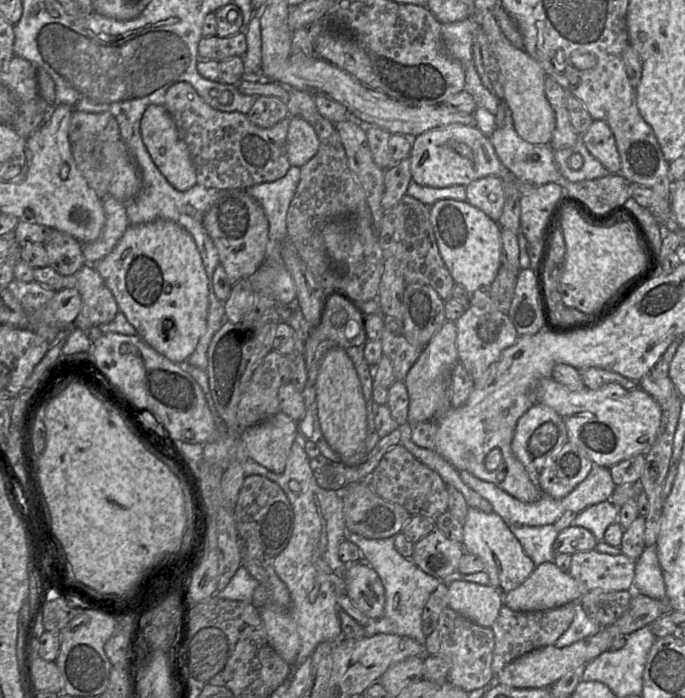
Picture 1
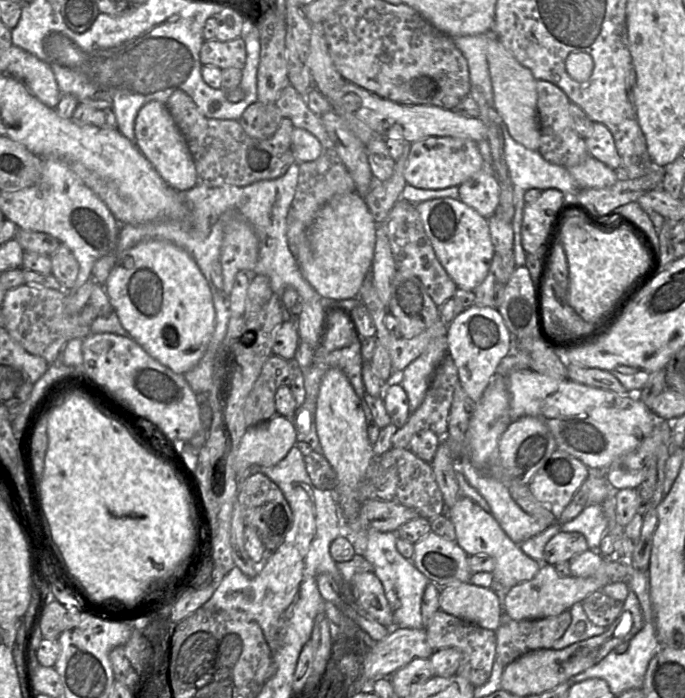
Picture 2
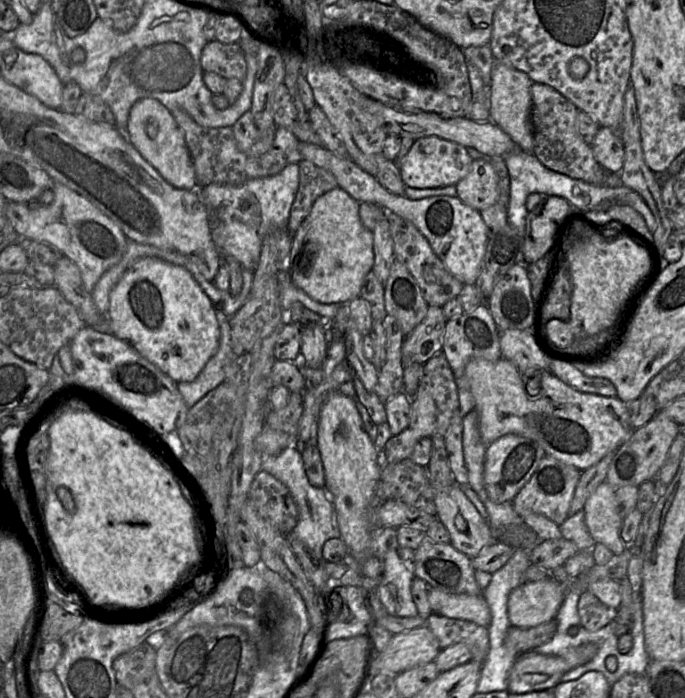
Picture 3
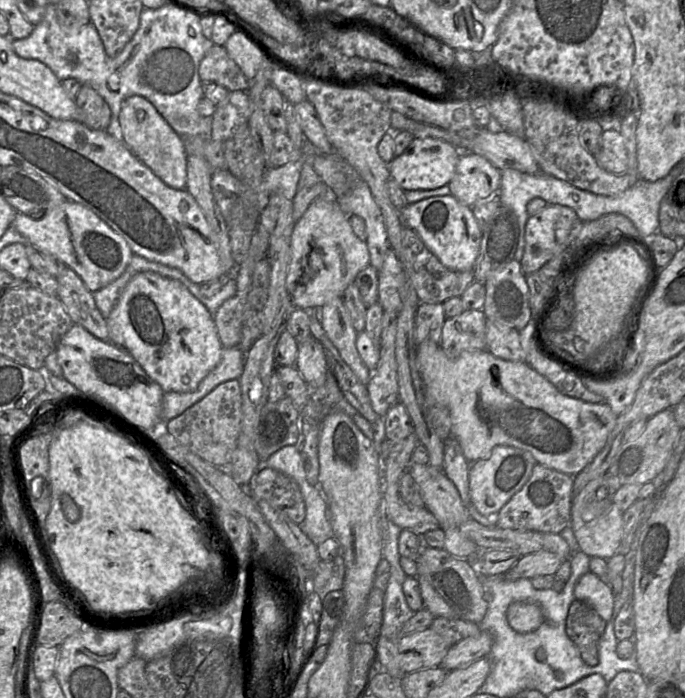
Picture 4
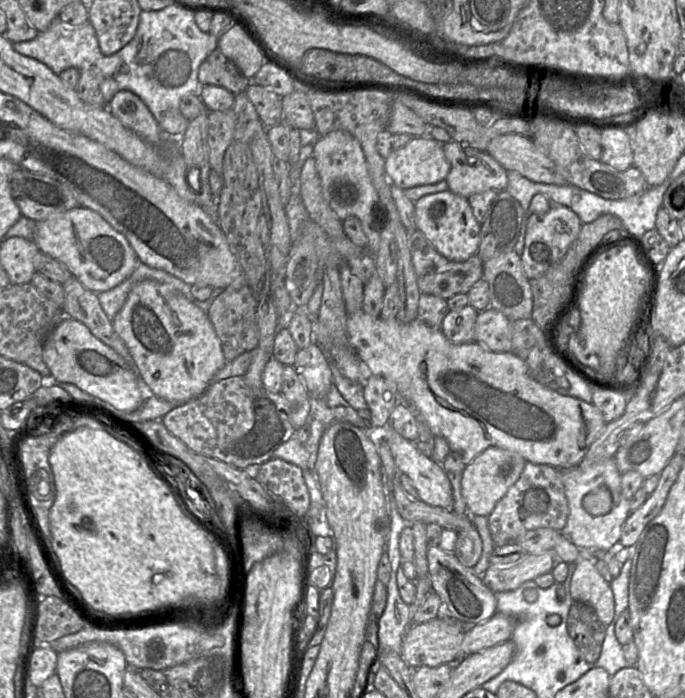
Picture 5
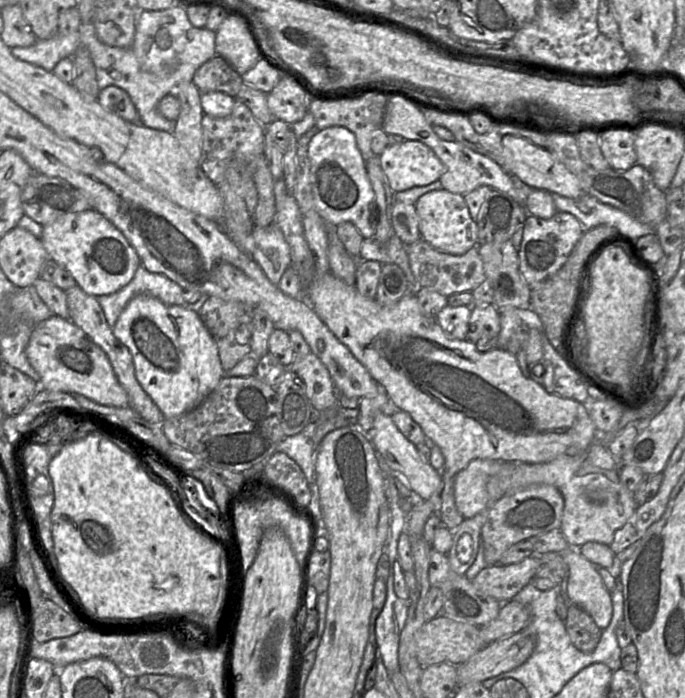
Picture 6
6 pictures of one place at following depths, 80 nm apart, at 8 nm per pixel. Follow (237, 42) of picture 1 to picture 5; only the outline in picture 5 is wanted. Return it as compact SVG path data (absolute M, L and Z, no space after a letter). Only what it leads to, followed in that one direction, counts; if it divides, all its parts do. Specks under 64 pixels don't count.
M218 47L201 63L198 80L201 86L220 86L229 90L234 96L245 92L251 84L251 80L243 76Z

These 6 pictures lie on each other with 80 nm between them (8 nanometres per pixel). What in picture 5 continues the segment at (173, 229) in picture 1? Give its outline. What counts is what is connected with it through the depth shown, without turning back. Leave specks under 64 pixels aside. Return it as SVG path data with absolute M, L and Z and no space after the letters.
M143 280L130 291L126 302L112 321L115 333L126 344L135 370L150 393L172 404L184 404L200 397L212 384L215 374L226 360L221 342L206 312L170 285Z

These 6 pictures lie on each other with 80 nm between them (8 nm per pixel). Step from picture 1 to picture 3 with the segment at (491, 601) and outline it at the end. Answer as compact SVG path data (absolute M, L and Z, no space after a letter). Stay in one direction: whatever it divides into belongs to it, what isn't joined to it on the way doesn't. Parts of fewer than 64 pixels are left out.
M431 587L428 601L432 613L473 622L483 627L488 627L491 623L490 608L482 594L450 594Z

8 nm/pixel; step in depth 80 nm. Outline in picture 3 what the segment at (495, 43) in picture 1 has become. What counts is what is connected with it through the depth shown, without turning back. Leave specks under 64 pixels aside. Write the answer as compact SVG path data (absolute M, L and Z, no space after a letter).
M494 58L491 84L489 86L489 114L491 122L507 133L519 149L526 152L532 152L534 147L533 126L531 122L532 84L533 81L525 72L507 66Z

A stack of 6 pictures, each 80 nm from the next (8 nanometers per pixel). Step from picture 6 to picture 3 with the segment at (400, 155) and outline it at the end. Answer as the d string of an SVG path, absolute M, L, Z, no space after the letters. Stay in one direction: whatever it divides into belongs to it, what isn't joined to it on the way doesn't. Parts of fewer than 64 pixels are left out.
M428 136L414 141L398 168L405 187L442 188L456 185L463 179L469 173L473 161L466 147L437 136Z

